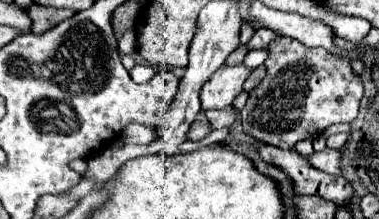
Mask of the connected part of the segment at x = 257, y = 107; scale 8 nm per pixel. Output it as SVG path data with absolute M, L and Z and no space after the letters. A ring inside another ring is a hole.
M277 37L269 45L271 53L265 61L267 75L263 83L249 93L247 105L241 109L243 131L257 139L259 143L273 145L279 149L293 149L295 143L321 135L333 123L351 123L357 117L359 101L363 97L363 83L361 77L351 69L351 63L339 55L329 53L321 47L305 47L289 37Z

